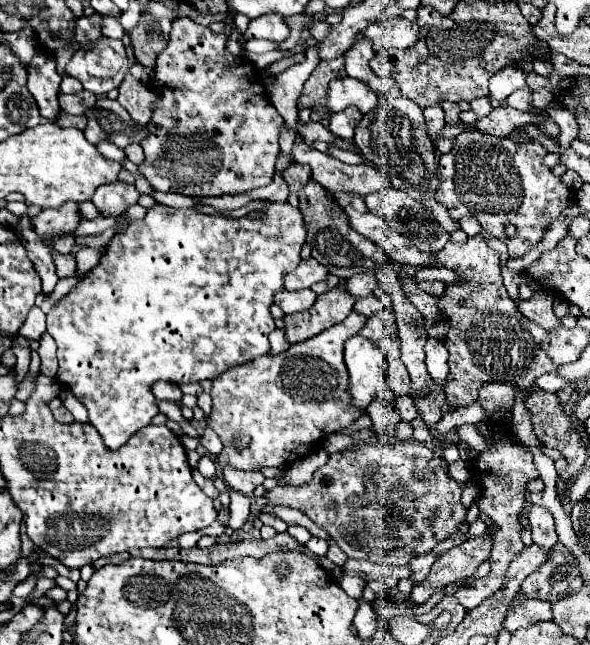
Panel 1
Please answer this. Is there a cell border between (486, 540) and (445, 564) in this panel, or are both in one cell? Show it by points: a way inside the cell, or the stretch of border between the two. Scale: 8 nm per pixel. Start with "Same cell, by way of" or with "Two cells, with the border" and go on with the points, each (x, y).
Same cell, by way of (481, 555), (470, 562)

